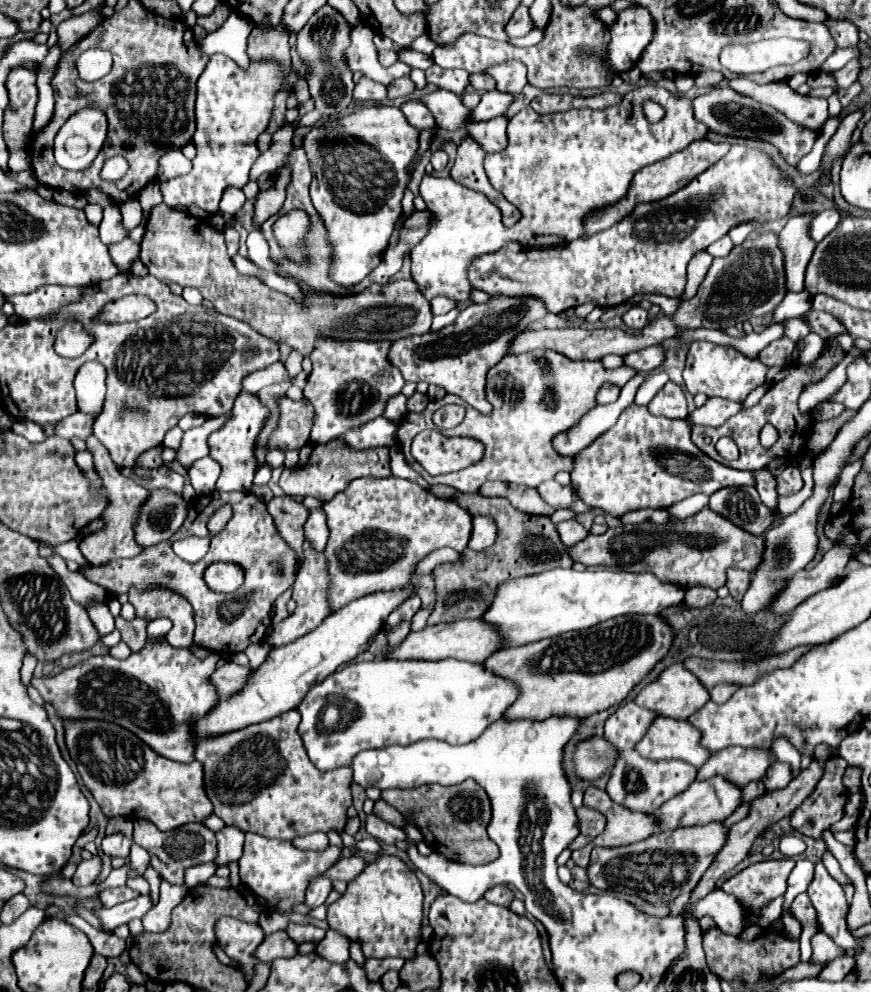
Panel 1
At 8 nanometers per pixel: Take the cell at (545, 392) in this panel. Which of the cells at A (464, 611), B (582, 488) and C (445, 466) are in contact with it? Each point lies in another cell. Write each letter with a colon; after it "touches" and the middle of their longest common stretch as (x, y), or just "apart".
A: touches (454, 487)
B: touches (572, 464)
C: touches (450, 437)

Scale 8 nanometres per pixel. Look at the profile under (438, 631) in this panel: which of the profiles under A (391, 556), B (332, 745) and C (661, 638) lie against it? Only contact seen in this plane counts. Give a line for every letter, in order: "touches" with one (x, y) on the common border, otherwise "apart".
A: apart
B: touches (432, 660)
C: touches (491, 654)

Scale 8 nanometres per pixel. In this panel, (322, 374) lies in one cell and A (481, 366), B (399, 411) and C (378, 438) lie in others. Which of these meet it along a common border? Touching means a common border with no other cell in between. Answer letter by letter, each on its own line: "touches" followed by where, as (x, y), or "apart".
A: touches (394, 365)
B: touches (387, 402)
C: touches (362, 425)

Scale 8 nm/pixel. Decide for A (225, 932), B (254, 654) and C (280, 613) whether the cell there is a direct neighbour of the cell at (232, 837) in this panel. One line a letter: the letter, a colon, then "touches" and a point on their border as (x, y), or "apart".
A: apart
B: apart
C: apart

